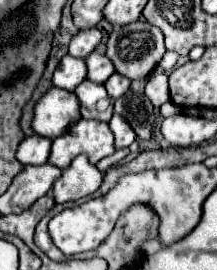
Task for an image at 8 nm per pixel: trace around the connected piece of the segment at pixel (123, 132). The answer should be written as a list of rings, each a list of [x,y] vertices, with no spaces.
[[[114,113],[114,117],[110,119],[110,129],[114,133],[114,145],[116,149],[122,149],[122,147],[130,147],[130,143],[136,141],[136,135],[132,131],[132,127],[120,117]]]

